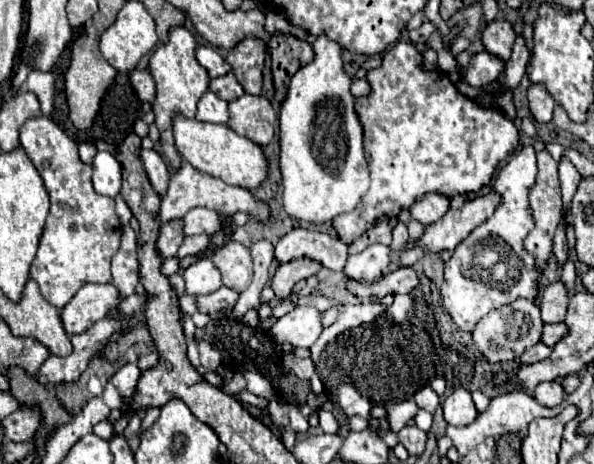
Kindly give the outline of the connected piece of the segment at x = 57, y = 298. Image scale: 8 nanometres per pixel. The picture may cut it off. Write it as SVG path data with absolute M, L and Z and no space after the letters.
M44 116L28 118L20 126L20 146L26 150L28 158L34 162L36 170L40 172L44 186L50 194L50 214L46 218L46 228L40 238L38 254L30 266L30 278L38 282L42 296L56 306L58 310L64 308L70 298L90 282L110 282L110 260L120 246L122 226L114 212L114 198L100 196L92 188L92 168L78 158L78 144L66 136L62 128L58 128L52 120Z

